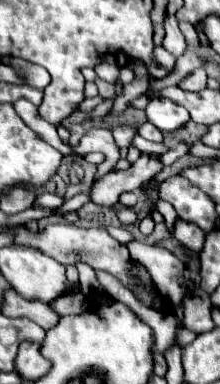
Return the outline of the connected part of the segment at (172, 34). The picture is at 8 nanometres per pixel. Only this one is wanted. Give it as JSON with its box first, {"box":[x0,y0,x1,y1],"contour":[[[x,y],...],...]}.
{"box":[163,16,185,58],"contour":[[[169,16],[165,20],[165,38],[163,38],[163,48],[167,52],[171,52],[175,58],[185,54],[185,38],[177,26],[175,16]]]}

